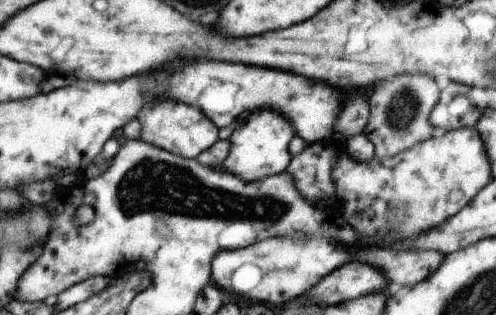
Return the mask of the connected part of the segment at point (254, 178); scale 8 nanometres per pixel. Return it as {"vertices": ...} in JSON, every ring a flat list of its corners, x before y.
{"vertices":[[259,110,247,114,239,121,237,128,229,138,231,149,222,169,229,171,238,178,244,178,244,182,258,182,266,177,284,173,290,164,289,150,296,131,289,119,272,110]]}

